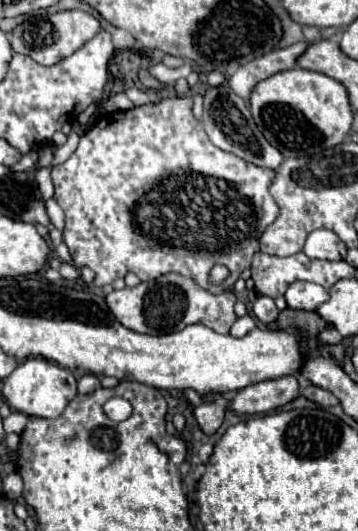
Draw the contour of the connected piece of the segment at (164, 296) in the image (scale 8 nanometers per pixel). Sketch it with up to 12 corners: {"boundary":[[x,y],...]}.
{"boundary":[[181,274],[113,290],[105,302],[141,334],[205,324],[229,334],[237,298]]}

